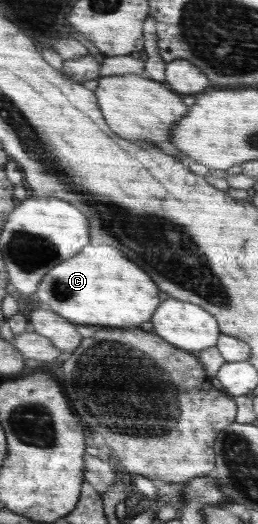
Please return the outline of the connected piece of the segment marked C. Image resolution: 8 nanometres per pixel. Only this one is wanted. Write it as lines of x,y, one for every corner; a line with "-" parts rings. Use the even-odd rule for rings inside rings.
88,246
88,250
80,250
78,256
60,262
48,272
47,276
44,276
34,293
43,307
55,311
62,318
68,318
70,322
94,326
118,326
118,329
140,326
146,320
150,320
156,306
160,304
158,288
150,280
150,276
144,270
140,270
134,262
124,258
124,254
114,250
112,246

